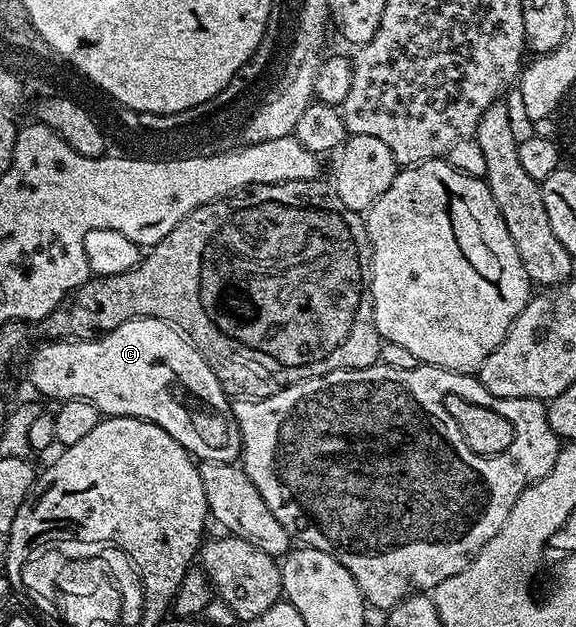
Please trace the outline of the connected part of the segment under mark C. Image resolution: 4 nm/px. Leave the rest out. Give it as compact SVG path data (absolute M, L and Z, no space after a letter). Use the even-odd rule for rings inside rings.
M131 319L94 339L44 341L28 359L28 379L34 390L55 401L85 399L99 409L101 416L128 415L156 423L197 460L235 464L241 458L240 422L236 420L233 400L195 343L164 319Z

